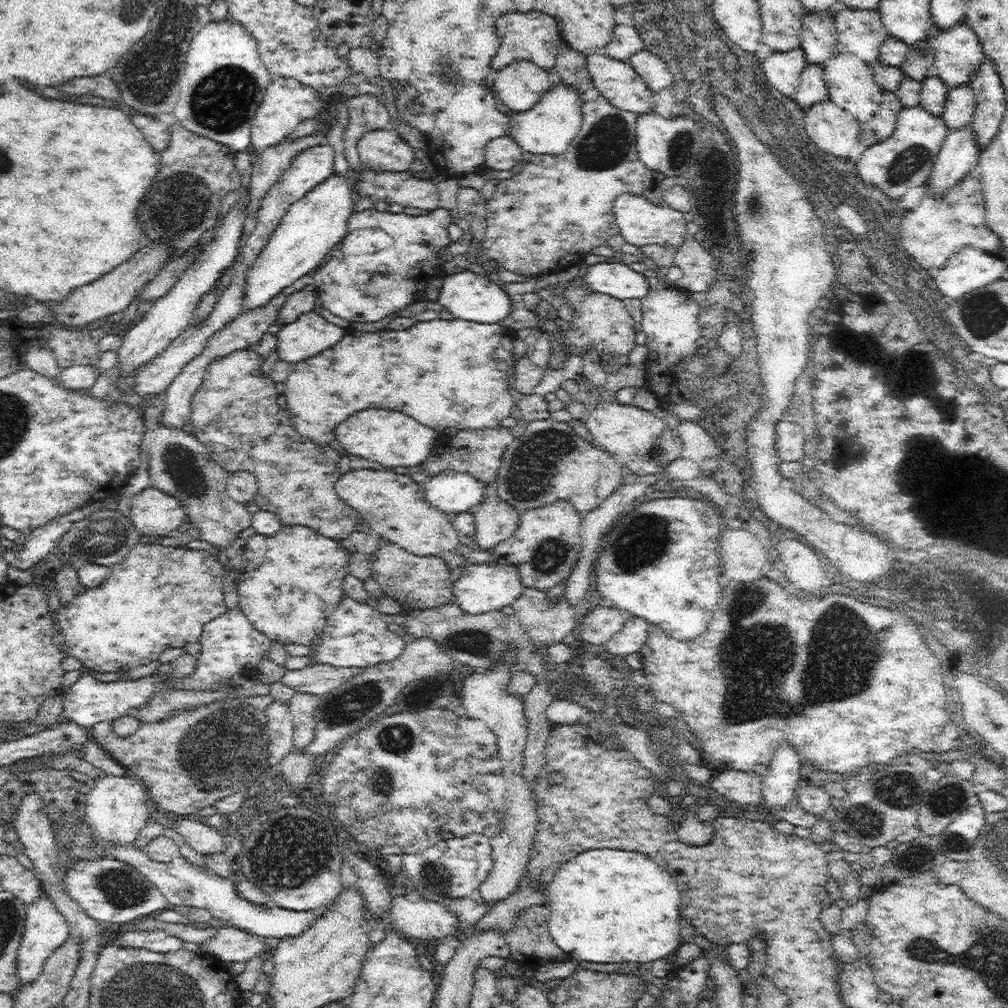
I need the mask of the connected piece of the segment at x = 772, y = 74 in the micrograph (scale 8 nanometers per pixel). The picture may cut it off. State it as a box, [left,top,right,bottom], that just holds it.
[762,46,807,96]

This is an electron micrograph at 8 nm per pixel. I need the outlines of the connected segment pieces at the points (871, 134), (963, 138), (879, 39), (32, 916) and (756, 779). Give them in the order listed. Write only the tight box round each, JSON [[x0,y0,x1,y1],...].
[[859,91,902,147],[926,127,981,197],[835,7,890,64],[16,894,70,986],[708,769,762,806]]

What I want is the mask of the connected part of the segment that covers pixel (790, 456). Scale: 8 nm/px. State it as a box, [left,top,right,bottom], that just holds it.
[775,420,807,461]

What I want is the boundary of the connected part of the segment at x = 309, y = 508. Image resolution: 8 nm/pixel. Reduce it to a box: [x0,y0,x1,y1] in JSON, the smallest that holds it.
[191,349,358,539]

